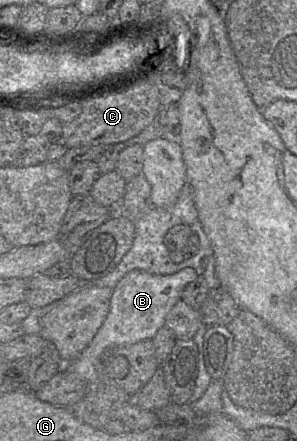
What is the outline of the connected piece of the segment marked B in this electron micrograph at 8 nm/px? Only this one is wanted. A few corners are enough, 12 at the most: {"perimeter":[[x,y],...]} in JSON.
{"perimeter":[[128,272],[81,355],[65,363],[89,384],[113,346],[152,340],[198,279]]}

